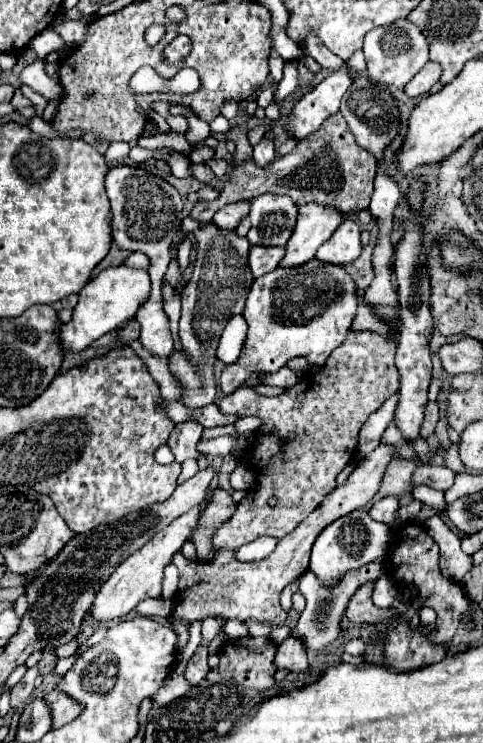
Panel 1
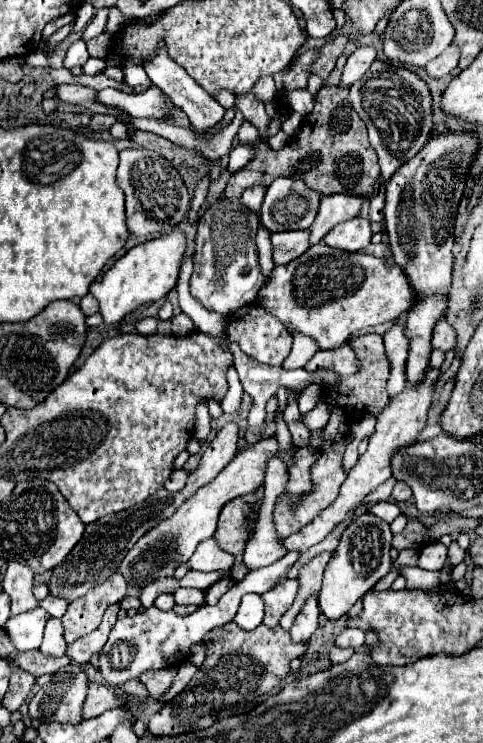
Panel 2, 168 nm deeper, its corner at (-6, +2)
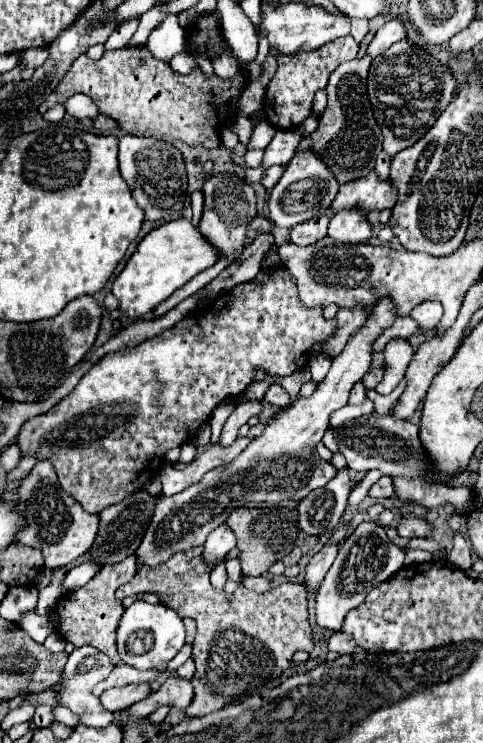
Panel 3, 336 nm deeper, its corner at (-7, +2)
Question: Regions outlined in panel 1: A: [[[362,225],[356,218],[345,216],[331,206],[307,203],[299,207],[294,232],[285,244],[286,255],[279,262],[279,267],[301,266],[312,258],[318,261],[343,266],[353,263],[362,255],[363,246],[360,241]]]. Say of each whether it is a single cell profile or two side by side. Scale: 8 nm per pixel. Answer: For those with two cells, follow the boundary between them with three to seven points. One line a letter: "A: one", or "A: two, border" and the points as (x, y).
A: two, border (346, 216), (315, 251), (315, 257)

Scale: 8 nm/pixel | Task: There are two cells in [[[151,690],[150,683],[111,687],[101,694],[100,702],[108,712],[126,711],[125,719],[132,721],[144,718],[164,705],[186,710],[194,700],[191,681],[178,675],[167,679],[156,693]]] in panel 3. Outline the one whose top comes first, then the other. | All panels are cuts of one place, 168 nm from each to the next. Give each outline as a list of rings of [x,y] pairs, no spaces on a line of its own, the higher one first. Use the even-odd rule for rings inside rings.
[[[176,675],[167,679],[156,693],[151,693],[143,701],[132,704],[125,719],[132,721],[136,718],[144,718],[164,705],[177,706],[177,708],[186,710],[185,708],[192,704],[193,700],[194,689],[191,681],[184,680],[184,678]]]
[[[150,683],[129,684],[122,687],[111,687],[100,696],[100,702],[108,712],[128,711],[132,704],[143,701],[152,693]]]

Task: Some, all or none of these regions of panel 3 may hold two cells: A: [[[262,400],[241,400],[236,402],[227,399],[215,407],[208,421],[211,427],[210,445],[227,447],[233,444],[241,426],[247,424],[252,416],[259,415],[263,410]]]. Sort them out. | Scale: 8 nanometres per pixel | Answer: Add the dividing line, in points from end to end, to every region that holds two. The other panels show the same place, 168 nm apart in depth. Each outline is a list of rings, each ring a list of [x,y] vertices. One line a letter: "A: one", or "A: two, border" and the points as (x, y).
A: two, border (235, 403), (234, 408), (227, 416), (222, 427), (219, 439), (220, 444)

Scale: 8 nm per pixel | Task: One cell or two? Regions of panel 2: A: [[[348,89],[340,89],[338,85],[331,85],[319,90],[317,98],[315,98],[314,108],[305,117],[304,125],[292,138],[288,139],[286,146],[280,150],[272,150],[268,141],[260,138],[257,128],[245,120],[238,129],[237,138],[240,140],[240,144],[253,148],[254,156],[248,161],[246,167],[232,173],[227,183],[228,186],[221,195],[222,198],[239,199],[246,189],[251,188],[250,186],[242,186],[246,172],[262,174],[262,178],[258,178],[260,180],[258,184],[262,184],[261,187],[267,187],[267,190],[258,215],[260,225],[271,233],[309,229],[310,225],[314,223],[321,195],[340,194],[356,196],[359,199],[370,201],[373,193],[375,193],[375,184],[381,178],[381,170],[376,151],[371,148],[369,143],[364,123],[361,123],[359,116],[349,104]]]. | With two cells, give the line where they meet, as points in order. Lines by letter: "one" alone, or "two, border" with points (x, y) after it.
A: two, border (267, 187), (278, 177), (287, 177), (299, 179), (307, 187), (320, 195)

